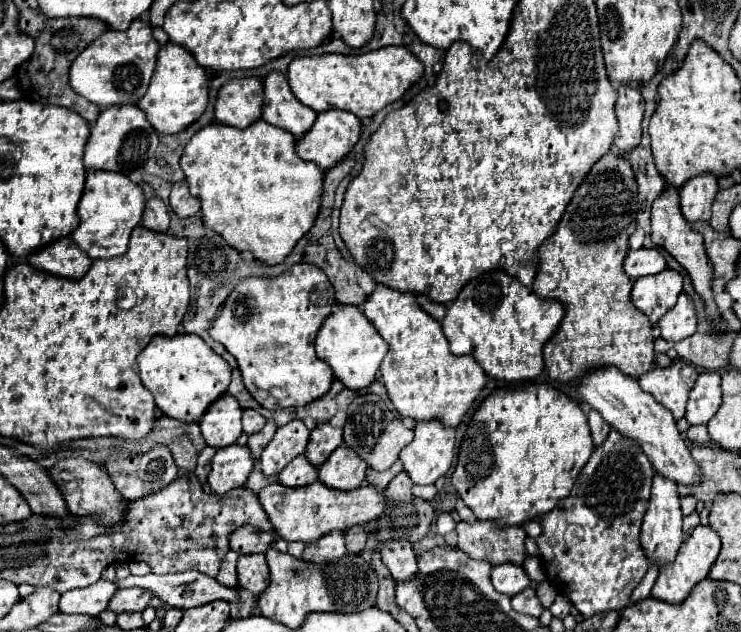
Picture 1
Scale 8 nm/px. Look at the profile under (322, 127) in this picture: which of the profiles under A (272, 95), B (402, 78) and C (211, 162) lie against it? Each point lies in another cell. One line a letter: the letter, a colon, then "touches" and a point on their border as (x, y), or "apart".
A: touches (310, 127)
B: touches (343, 110)
C: touches (307, 160)

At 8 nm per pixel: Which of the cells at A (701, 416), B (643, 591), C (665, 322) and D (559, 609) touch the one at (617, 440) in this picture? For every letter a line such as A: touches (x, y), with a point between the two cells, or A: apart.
A: apart
B: touches (638, 584)
C: apart
D: touches (567, 597)

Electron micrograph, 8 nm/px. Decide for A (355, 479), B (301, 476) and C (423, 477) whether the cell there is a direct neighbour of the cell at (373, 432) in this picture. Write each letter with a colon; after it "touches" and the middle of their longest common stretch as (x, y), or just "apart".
A: touches (357, 454)
B: apart
C: touches (407, 444)

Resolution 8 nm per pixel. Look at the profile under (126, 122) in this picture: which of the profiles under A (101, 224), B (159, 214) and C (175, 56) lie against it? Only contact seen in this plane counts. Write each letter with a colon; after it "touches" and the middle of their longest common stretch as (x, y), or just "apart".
A: touches (108, 170)
B: apart
C: touches (148, 119)

